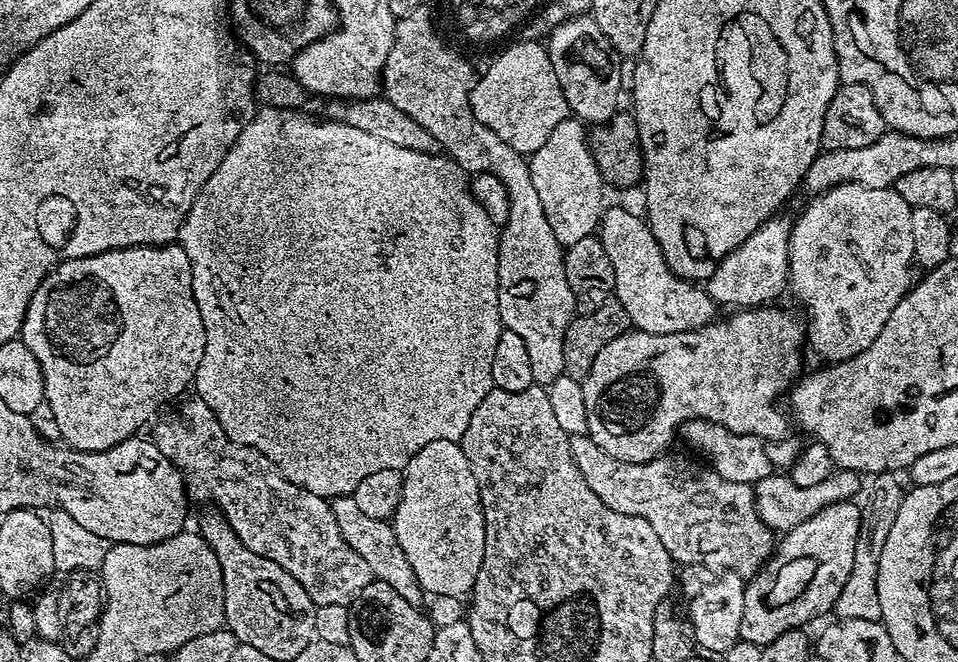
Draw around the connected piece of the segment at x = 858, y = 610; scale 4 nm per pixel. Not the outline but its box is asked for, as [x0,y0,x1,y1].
[835,472,905,620]

